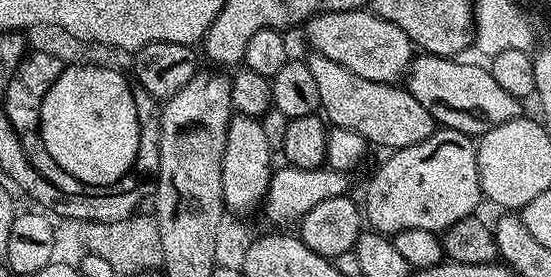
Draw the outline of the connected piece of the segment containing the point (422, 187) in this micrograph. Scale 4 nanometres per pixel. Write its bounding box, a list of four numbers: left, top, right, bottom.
[365,127,483,234]

